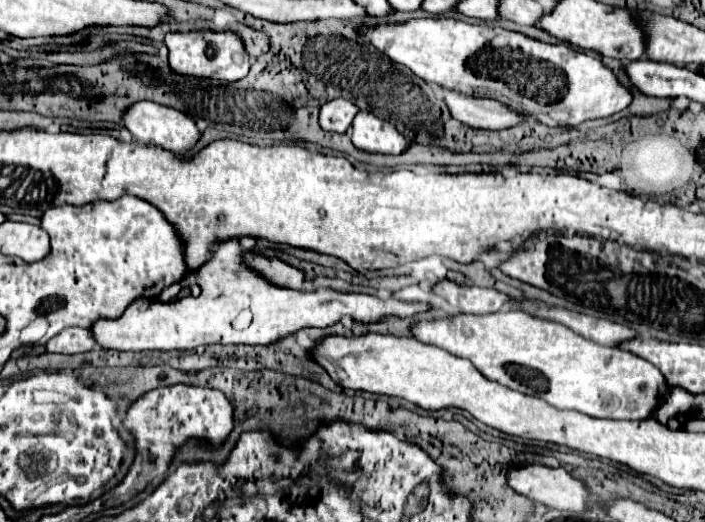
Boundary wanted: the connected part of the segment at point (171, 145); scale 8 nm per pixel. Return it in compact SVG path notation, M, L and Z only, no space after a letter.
M153 101L135 103L125 115L125 127L131 131L135 143L161 147L161 149L171 151L175 155L191 151L195 147L195 143L199 141L199 137L201 137L201 131L197 129L197 125L191 117L187 117L185 113L181 113L173 107L161 107L159 103L153 103Z

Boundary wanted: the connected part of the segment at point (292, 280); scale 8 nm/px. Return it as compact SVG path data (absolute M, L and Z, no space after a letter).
M247 253L249 263L253 263L253 267L257 267L257 271L261 271L261 275L269 275L269 279L273 279L273 283L281 283L281 287L293 287L293 289L303 289L303 273L287 263L283 263L281 259L267 259L267 257L259 257L259 255L251 255Z

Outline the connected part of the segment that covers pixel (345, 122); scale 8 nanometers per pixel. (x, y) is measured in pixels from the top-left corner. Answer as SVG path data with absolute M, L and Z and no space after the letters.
M333 99L321 107L319 125L329 133L345 133L359 109L347 99Z

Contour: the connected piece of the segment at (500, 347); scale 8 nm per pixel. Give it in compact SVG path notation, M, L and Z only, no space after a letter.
M499 311L491 315L461 313L449 319L421 321L413 325L411 331L413 331L413 337L419 339L421 343L429 343L457 357L469 359L487 379L493 379L525 395L545 399L549 405L557 409L573 409L597 419L635 419L635 421L651 419L655 417L657 409L665 403L665 397L669 393L669 383L653 363L629 351L593 343L557 321L541 319L525 311Z

